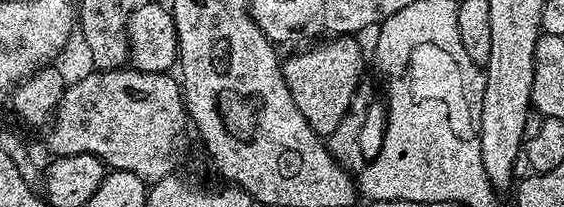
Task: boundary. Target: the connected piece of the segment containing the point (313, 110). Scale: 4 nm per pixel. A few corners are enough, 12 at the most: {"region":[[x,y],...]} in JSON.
{"region":[[353,35],[281,61],[284,82],[328,138],[363,83]]}

